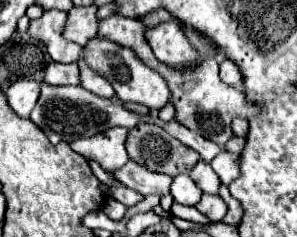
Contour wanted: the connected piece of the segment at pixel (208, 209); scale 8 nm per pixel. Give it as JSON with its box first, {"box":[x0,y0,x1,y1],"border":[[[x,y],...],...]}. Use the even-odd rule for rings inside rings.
{"box":[195,193,227,221],"border":[[[203,193],[201,201],[195,205],[203,215],[207,215],[211,221],[221,221],[227,213],[227,203],[219,195],[207,195]]]}

